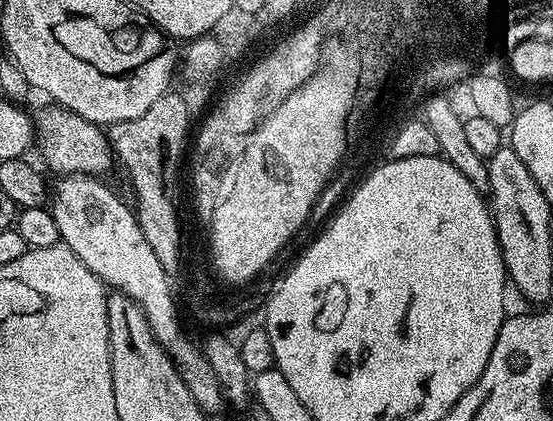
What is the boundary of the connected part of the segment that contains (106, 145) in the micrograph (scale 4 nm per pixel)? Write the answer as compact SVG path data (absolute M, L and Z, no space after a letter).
M57 105L35 114L36 145L47 163L56 175L87 173L96 175L109 169L114 163L114 154L107 134L101 126L96 126L68 109Z

